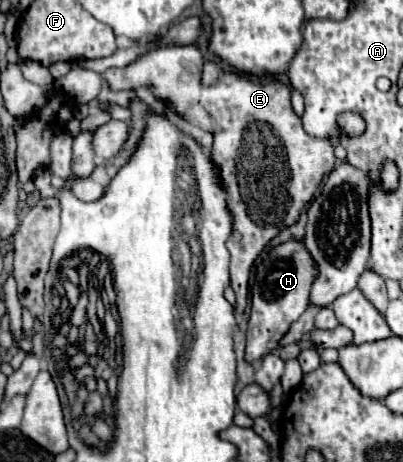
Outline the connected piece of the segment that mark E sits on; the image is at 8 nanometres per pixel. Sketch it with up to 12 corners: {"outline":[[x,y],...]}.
{"outline":[[197,46],[109,68],[213,132],[229,192],[235,310],[265,246],[299,220],[333,144],[277,78],[201,84]]}

